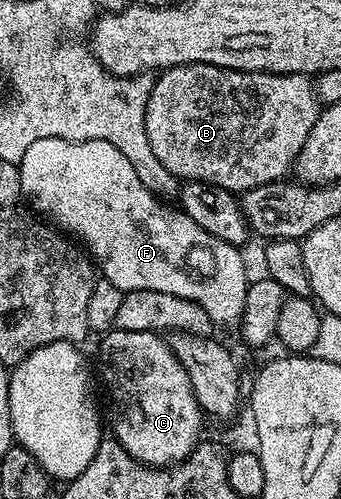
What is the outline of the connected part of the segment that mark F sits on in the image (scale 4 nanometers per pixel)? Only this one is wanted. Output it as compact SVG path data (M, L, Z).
M46 138L45 140L37 140L37 144L29 144L28 150L25 151L25 156L17 165L19 168L19 179L21 180L24 199L26 199L44 219L52 218L52 220L47 220L54 223L60 231L70 235L72 239L82 243L86 253L93 259L98 273L102 275L106 282L113 284L117 289L124 292L146 292L151 296L168 294L169 296L177 296L181 300L185 300L188 304L195 305L196 302L196 304L207 313L208 320L216 322L219 326L231 326L234 322L236 325L236 323L242 319L249 277L247 278L247 266L243 263L242 256L239 255L239 253L241 253L240 247L229 244L225 240L217 240L217 236L213 236L209 232L205 232L205 228L193 224L193 220L188 214L182 213L178 209L175 209L176 211L170 210L170 208L167 207L170 205L164 204L160 199L156 198L155 195L148 192L141 184L141 180L137 176L133 164L129 164L125 152L121 152L121 148L113 148L113 144L109 144L105 140L70 142L69 140L61 140L60 138Z

